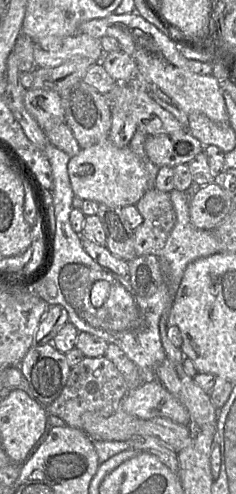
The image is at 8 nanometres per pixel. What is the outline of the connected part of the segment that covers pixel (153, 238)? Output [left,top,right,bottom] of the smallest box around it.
[133,188,176,257]

